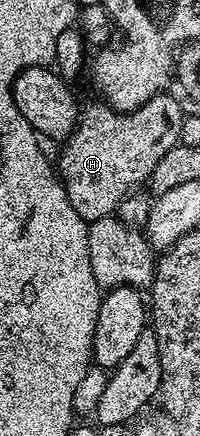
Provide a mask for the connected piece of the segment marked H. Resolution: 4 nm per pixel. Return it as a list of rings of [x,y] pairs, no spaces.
[[[169,94],[151,97],[134,111],[114,111],[101,101],[86,111],[84,108],[77,130],[62,146],[66,147],[61,151],[61,167],[59,163],[59,178],[79,217],[92,221],[113,215],[128,195],[148,184],[163,153],[177,146],[183,112],[181,99]]]

